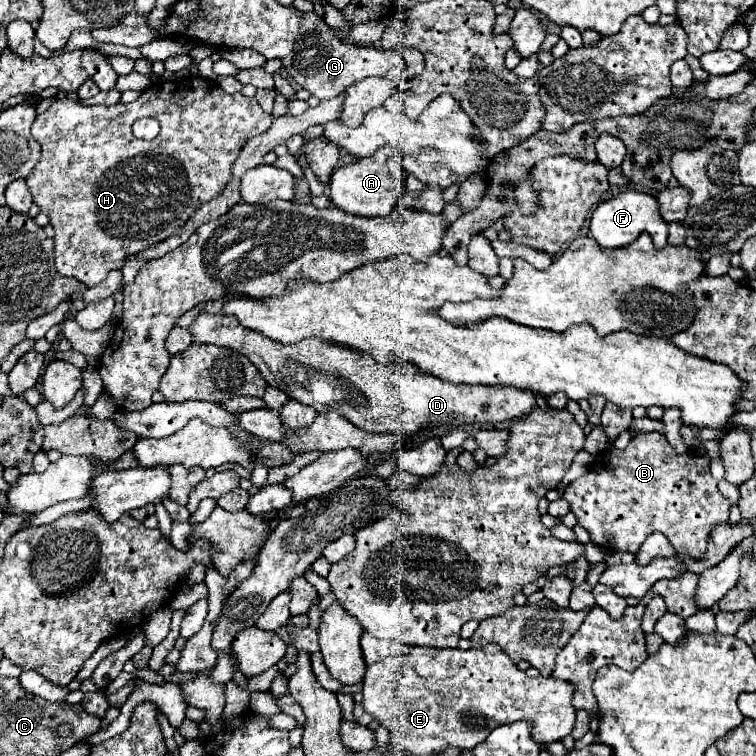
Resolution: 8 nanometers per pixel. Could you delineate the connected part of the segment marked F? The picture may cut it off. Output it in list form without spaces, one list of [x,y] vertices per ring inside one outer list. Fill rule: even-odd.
[[[627,190],[627,192],[613,196],[611,200],[601,202],[591,216],[589,230],[591,230],[591,236],[605,248],[623,248],[623,246],[631,244],[641,232],[651,234],[655,248],[665,248],[669,244],[667,242],[667,238],[669,238],[667,222],[659,214],[657,198],[651,194],[637,192],[637,190]]]

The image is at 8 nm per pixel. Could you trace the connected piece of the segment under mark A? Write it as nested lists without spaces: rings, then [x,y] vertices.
[[[381,146],[373,156],[337,168],[329,180],[329,198],[335,208],[353,216],[363,216],[363,218],[387,216],[401,198],[401,194],[405,192],[405,178],[407,172],[401,166],[399,156],[395,154],[395,148]]]

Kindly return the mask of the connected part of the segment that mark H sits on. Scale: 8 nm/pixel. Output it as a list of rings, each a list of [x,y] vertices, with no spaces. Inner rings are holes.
[[[183,76],[183,78],[175,78],[175,80],[161,80],[155,82],[151,88],[143,90],[143,94],[131,102],[131,104],[115,104],[115,106],[79,106],[79,100],[57,100],[53,102],[41,116],[35,118],[33,126],[31,126],[31,134],[33,138],[41,144],[41,158],[35,164],[35,168],[31,170],[31,174],[27,176],[27,188],[33,196],[33,202],[39,206],[39,210],[43,214],[49,216],[51,226],[55,228],[55,266],[57,272],[61,276],[73,276],[79,282],[87,284],[87,286],[97,286],[101,280],[105,280],[105,276],[111,270],[121,270],[123,262],[127,262],[129,256],[143,252],[163,240],[167,240],[169,236],[175,234],[175,230],[183,228],[185,222],[191,218],[191,214],[203,204],[209,202],[211,198],[217,198],[223,190],[225,184],[231,178],[231,166],[239,156],[241,144],[247,142],[251,136],[259,136],[263,132],[269,130],[273,122],[273,114],[267,114],[259,102],[255,98],[247,98],[243,94],[225,94],[217,82],[213,80],[205,80],[205,78],[197,78],[197,76]],[[141,116],[149,116],[155,118],[161,124],[161,132],[157,134],[157,138],[145,142],[145,140],[137,140],[133,134],[133,124],[135,120],[139,120]]]

